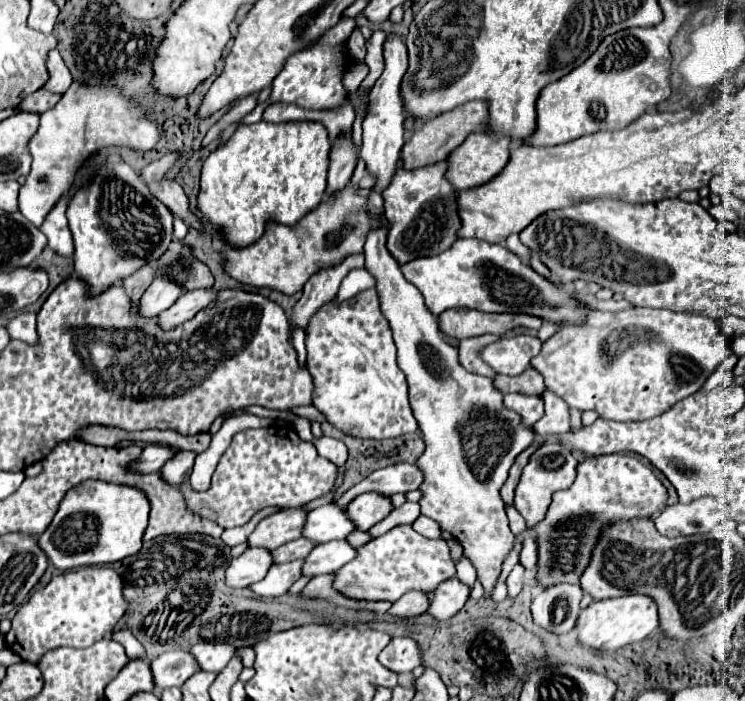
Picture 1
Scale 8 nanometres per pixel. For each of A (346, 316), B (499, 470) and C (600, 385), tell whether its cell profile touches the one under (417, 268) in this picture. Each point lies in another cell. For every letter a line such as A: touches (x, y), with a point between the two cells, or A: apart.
A: apart
B: touches (418, 290)
C: touches (576, 323)

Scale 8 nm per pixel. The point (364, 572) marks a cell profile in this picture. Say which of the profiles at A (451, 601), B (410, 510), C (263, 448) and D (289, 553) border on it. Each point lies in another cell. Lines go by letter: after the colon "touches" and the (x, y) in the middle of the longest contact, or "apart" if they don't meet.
A: touches (440, 583)
B: touches (391, 529)
C: apart
D: apart

